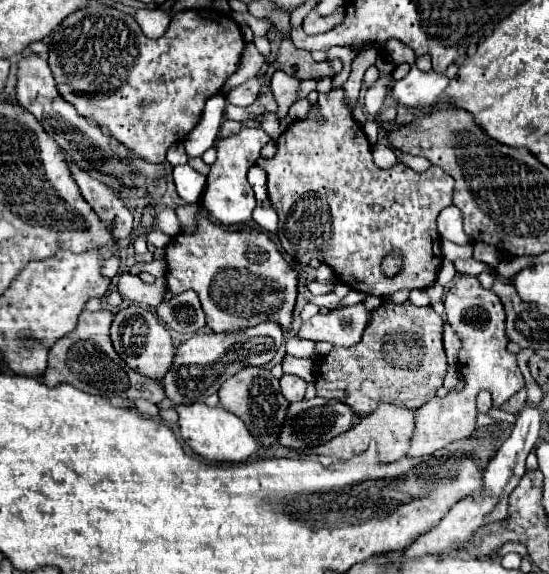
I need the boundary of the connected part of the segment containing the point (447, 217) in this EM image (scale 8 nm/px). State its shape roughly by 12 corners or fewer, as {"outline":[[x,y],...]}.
{"outline":[[448,206],[438,216],[438,232],[454,244],[470,244],[464,236],[462,212]]}

